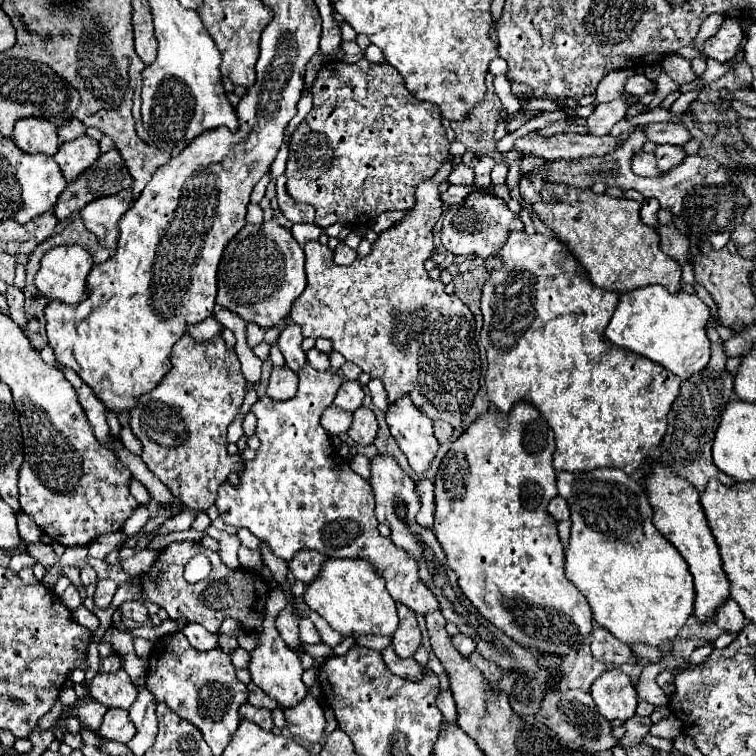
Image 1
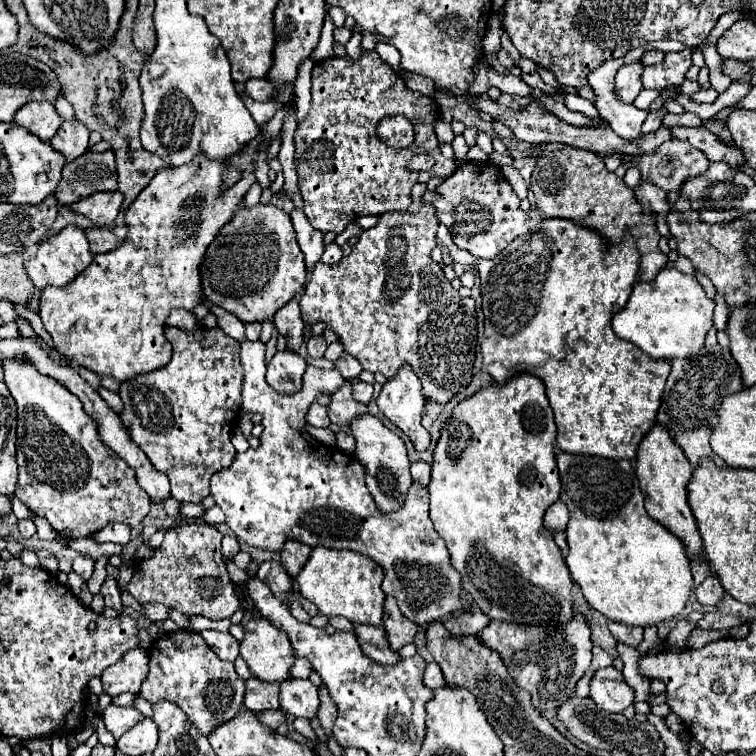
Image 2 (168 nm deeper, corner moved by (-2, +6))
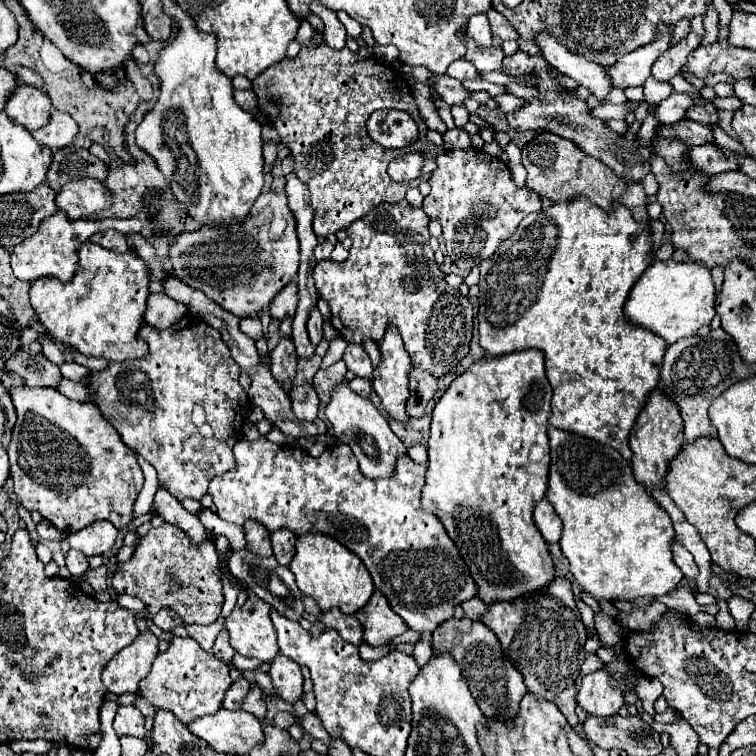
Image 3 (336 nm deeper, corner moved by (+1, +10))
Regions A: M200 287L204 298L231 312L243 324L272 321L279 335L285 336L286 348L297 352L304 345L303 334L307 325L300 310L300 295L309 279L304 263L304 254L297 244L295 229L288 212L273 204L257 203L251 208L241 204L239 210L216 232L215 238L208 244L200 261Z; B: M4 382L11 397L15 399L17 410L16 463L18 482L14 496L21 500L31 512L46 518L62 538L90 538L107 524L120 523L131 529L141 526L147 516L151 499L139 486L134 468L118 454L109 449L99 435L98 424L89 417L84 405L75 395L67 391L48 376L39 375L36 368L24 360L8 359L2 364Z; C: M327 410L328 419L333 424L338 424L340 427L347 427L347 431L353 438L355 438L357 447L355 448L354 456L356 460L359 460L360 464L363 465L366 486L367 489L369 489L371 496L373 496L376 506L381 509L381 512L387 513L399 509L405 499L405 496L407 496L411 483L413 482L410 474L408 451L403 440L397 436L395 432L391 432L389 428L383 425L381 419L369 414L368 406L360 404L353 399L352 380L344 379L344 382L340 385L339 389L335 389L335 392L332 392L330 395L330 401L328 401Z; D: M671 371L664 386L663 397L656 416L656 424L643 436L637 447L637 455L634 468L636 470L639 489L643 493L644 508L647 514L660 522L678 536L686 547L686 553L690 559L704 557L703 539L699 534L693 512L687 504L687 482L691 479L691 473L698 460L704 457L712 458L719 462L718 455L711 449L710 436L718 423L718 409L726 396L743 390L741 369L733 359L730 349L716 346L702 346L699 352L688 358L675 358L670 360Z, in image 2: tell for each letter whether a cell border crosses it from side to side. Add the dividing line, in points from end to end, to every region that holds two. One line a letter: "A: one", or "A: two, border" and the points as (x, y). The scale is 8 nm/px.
A: two, border (298, 296), (287, 301), (271, 319)
B: one
C: two, border (367, 411), (365, 410), (355, 415), (347, 423), (347, 427)
D: two, border (656, 423), (658, 422), (666, 429), (693, 466)

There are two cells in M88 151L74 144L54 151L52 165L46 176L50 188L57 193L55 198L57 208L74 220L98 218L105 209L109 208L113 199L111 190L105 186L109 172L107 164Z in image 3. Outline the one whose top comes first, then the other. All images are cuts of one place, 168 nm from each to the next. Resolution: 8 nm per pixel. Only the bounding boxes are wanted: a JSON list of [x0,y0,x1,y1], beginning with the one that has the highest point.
[[46,144,109,193],[55,178,113,219]]

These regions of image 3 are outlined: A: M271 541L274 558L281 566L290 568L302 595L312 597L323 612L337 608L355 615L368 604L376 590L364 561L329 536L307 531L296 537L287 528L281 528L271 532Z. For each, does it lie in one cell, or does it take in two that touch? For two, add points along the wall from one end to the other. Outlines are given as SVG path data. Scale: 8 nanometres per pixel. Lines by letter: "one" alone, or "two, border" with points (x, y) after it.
A: two, border (297, 537), (295, 539), (295, 552), (288, 566)

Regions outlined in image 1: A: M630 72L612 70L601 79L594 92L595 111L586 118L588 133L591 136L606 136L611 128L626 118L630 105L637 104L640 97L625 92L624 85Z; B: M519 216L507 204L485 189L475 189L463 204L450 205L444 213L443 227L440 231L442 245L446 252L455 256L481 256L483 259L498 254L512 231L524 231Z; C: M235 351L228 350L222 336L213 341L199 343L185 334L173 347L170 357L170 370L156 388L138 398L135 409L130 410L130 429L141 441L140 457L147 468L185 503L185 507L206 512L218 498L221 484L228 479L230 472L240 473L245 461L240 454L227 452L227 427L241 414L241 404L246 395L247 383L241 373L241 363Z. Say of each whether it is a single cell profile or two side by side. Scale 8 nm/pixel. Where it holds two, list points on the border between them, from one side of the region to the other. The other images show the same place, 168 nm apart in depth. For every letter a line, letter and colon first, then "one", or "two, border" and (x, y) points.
A: two, border (632, 103), (626, 98), (617, 97), (596, 104)
B: one
C: one

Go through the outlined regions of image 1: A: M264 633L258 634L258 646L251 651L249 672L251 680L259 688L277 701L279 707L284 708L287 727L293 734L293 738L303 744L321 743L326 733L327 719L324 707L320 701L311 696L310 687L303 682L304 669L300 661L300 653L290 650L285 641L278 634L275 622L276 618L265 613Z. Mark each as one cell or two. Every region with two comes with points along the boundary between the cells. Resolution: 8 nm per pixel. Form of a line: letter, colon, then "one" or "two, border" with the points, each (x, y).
A: two, border (309, 693), (299, 703), (284, 709)

